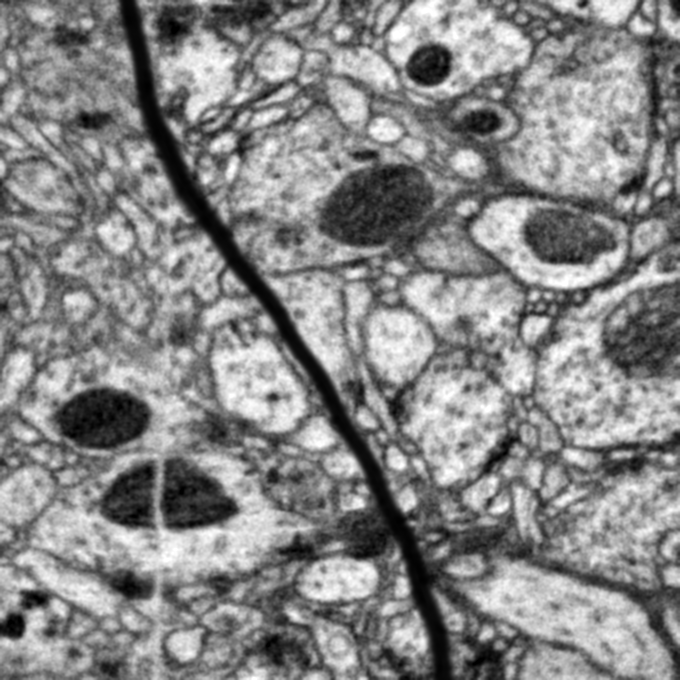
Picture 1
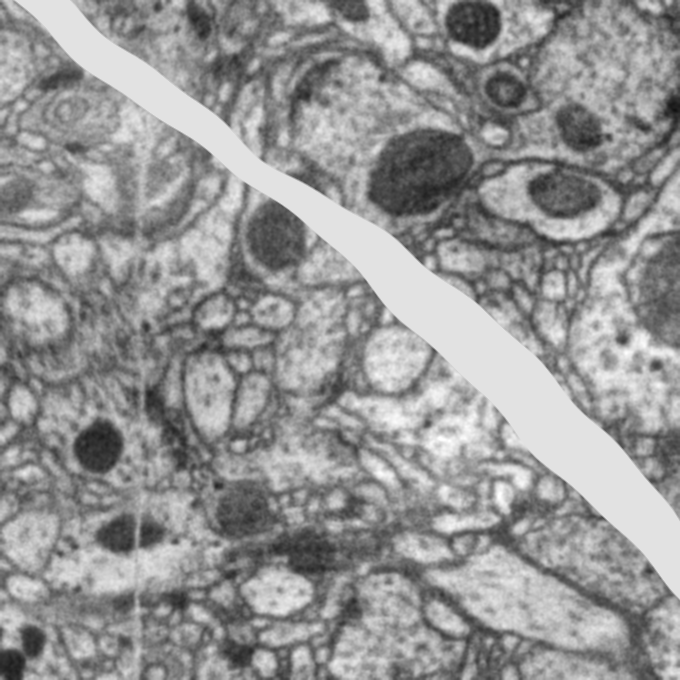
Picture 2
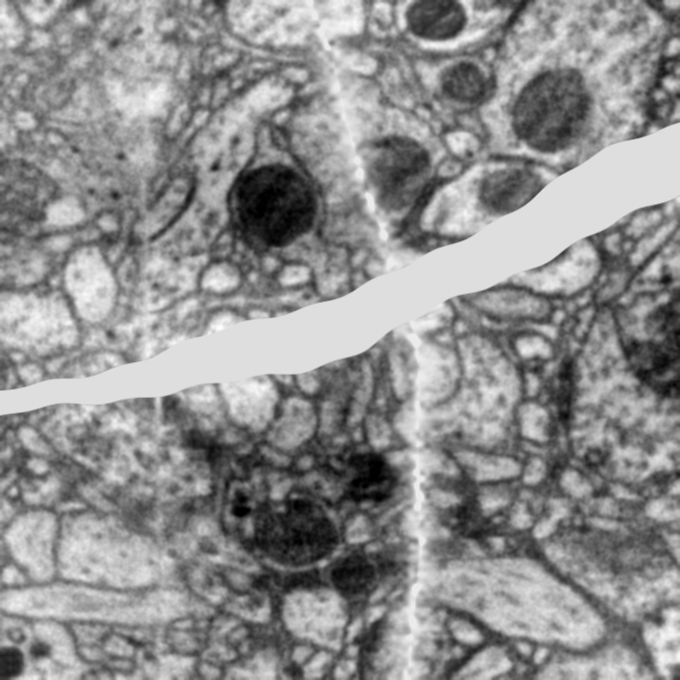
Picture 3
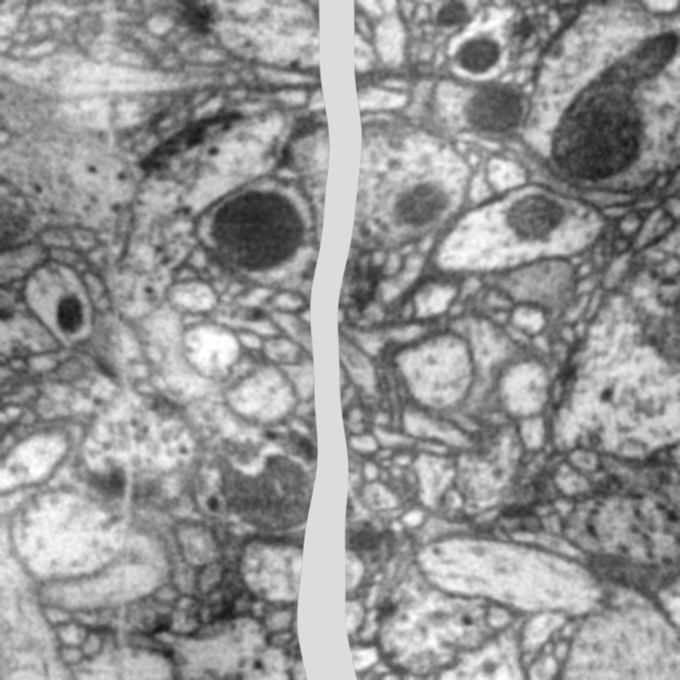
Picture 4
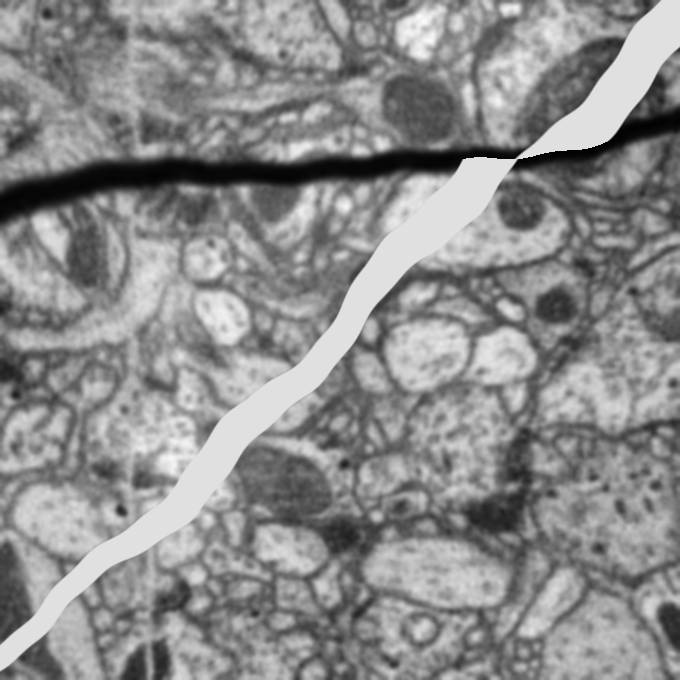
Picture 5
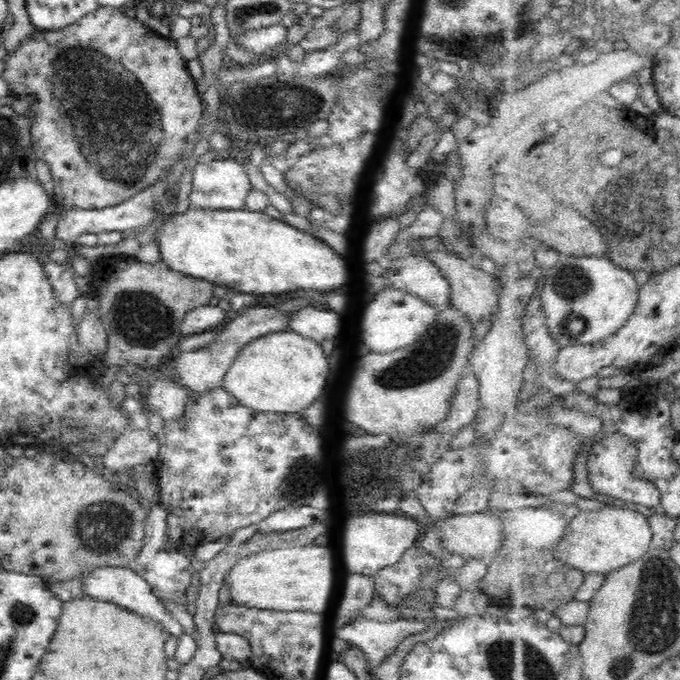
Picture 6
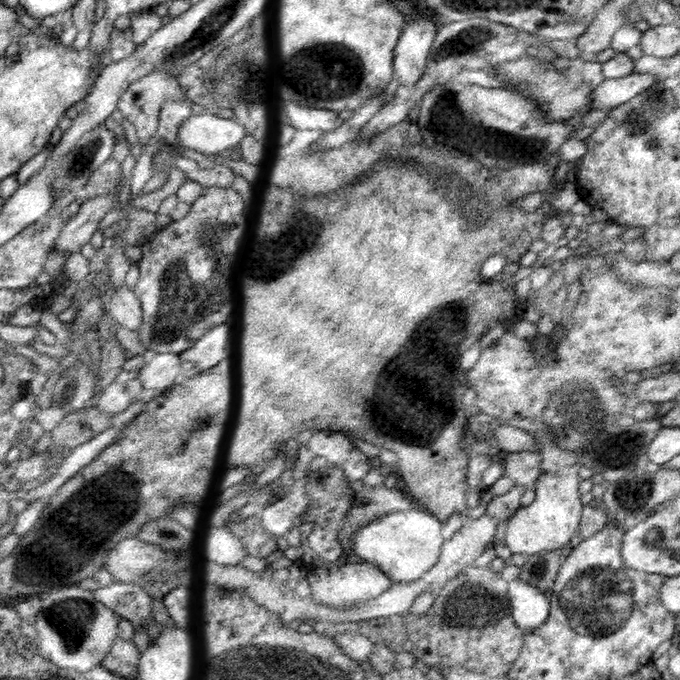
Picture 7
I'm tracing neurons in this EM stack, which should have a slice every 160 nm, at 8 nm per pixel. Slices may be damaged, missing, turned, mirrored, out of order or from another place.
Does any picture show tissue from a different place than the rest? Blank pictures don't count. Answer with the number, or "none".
7

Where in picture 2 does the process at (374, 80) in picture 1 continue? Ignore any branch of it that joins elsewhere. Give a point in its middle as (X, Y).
(419, 20)

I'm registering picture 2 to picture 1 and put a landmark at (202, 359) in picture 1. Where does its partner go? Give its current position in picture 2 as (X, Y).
(171, 387)

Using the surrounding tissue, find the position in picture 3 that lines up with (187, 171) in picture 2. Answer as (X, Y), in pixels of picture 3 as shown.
(187, 154)

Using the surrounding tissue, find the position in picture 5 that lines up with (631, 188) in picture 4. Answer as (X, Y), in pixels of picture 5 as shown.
(618, 192)

